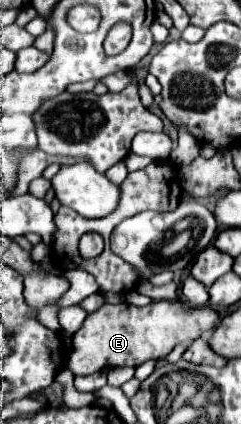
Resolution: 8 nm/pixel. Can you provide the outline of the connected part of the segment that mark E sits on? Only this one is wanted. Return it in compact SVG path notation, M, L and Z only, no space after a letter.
M151 302L145 308L121 304L103 304L97 312L89 314L83 326L73 334L73 352L65 366L75 376L87 376L107 366L141 366L147 360L165 358L175 344L191 344L203 332L213 330L219 316L211 308L183 310L179 302Z

